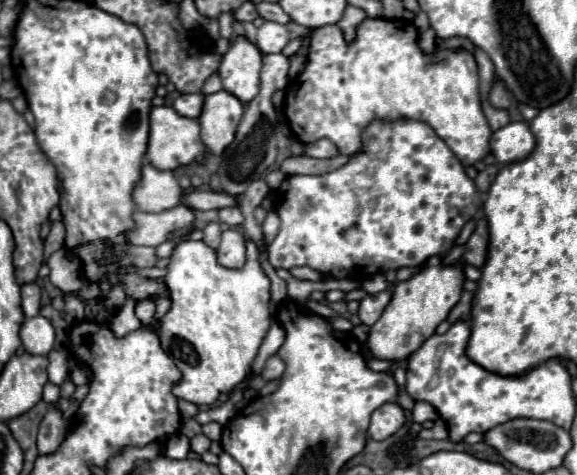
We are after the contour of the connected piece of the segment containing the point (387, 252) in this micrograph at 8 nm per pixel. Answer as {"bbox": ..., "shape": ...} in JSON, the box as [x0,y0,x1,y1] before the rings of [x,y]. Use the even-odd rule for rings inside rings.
{"bbox":[268,119,482,281],"shape":[[[376,119],[362,133],[362,151],[354,153],[344,167],[330,171],[326,175],[292,175],[282,181],[282,185],[274,193],[274,209],[276,209],[278,217],[282,219],[282,225],[280,225],[278,237],[274,239],[274,247],[272,245],[268,247],[268,259],[274,269],[280,269],[280,267],[290,269],[290,267],[298,267],[298,265],[308,265],[308,267],[312,267],[320,273],[332,275],[336,279],[354,279],[354,281],[364,281],[364,279],[376,275],[376,271],[384,273],[390,269],[396,271],[400,267],[418,267],[432,255],[444,257],[456,245],[456,237],[460,235],[462,227],[476,215],[480,201],[482,201],[482,193],[476,189],[474,181],[466,175],[464,165],[446,147],[446,143],[442,139],[438,139],[438,135],[434,133],[434,129],[430,125],[416,121],[416,119],[394,119],[394,121]]]}

